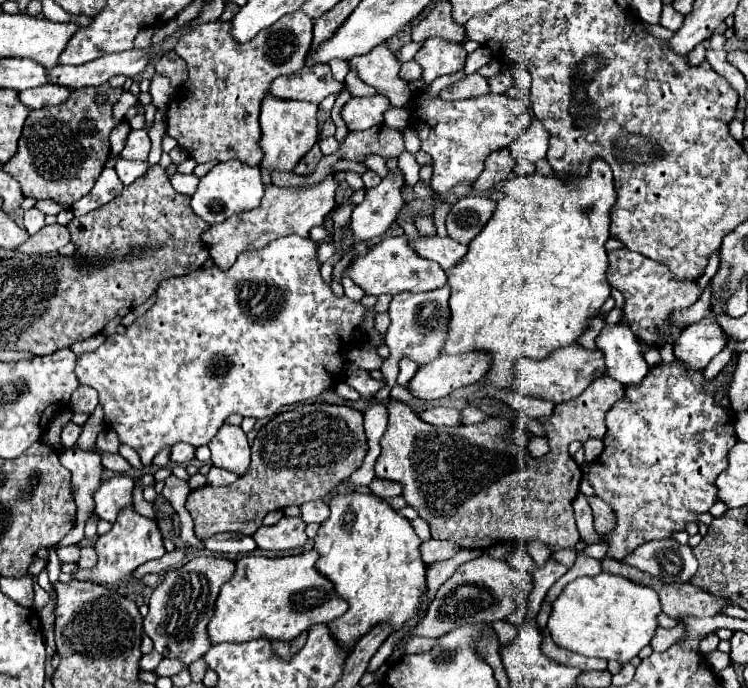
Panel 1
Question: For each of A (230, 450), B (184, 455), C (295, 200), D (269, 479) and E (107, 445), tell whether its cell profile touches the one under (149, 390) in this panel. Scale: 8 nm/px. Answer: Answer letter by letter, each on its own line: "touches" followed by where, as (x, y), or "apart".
A: touches (216, 432)
B: touches (185, 442)
C: touches (259, 248)
D: touches (300, 403)
E: touches (115, 432)

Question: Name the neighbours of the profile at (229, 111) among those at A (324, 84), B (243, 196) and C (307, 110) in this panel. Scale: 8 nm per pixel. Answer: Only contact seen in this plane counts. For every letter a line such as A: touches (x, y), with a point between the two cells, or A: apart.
A: touches (285, 74)
B: touches (239, 160)
C: touches (260, 129)

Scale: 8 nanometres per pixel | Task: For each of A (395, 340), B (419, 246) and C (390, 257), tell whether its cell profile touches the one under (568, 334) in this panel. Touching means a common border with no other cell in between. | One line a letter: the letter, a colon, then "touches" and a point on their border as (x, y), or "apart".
A: touches (449, 317)
B: touches (460, 260)
C: touches (446, 276)

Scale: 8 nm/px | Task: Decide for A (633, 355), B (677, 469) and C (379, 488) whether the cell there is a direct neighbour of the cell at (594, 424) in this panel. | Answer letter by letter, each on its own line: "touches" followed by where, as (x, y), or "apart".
A: touches (616, 379)
B: touches (610, 410)
C: touches (391, 480)

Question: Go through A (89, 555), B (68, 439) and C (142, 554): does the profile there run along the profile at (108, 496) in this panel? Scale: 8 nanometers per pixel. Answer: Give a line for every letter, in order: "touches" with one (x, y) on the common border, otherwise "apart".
A: apart
B: apart
C: touches (120, 512)

